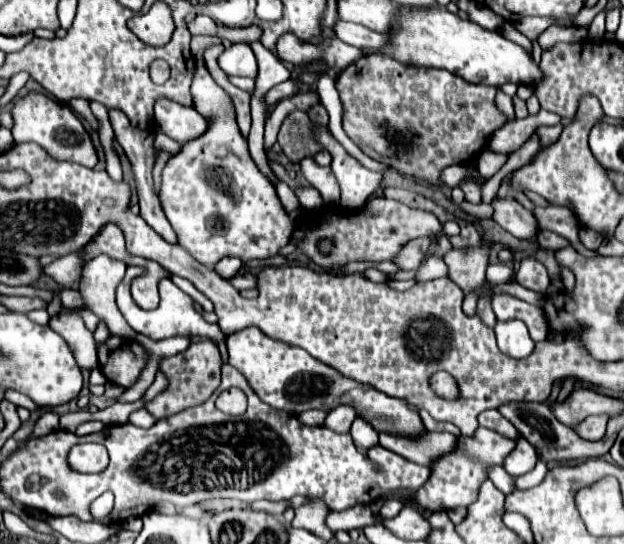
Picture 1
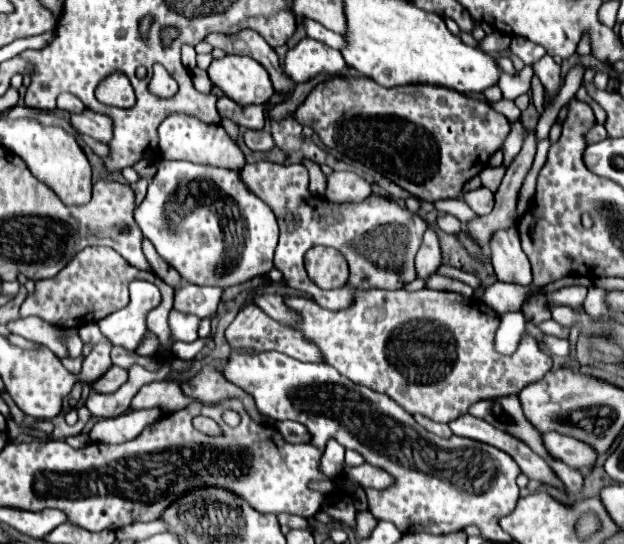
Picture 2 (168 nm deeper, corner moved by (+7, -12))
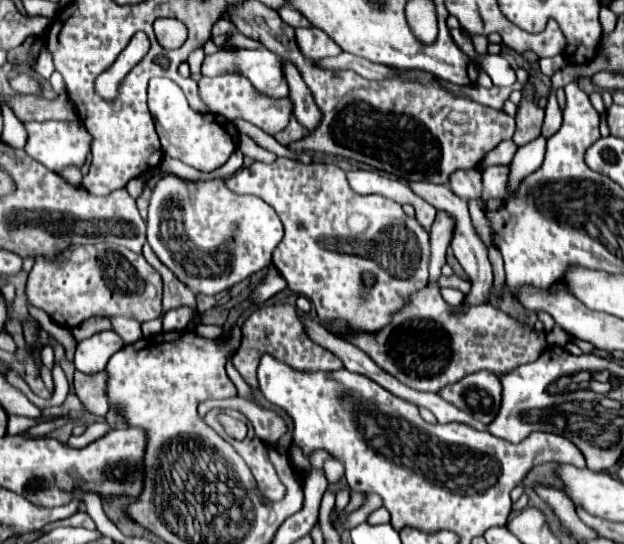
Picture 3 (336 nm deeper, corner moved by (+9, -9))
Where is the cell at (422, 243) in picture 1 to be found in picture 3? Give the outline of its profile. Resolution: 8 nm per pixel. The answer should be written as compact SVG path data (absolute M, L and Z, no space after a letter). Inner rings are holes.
M448 213L436 215L436 221L430 231L430 247L432 247L432 257L430 257L430 283L436 285L440 277L440 269L446 263L446 249L450 245L450 237L454 233L454 221L450 221Z

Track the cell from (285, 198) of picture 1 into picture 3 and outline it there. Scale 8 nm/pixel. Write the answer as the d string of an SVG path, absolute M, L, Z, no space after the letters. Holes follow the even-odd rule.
M152 79L147 90L147 103L156 123L156 133L162 143L162 151L168 157L180 159L182 163L210 173L220 169L230 155L236 151L236 127L234 123L214 113L196 113L190 109L182 89L170 79Z

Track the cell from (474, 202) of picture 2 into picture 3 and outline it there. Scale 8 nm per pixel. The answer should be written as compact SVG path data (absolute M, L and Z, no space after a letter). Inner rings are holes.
M468 169L468 171L458 171L454 177L450 177L448 185L458 197L462 199L482 199L482 175L478 169Z

